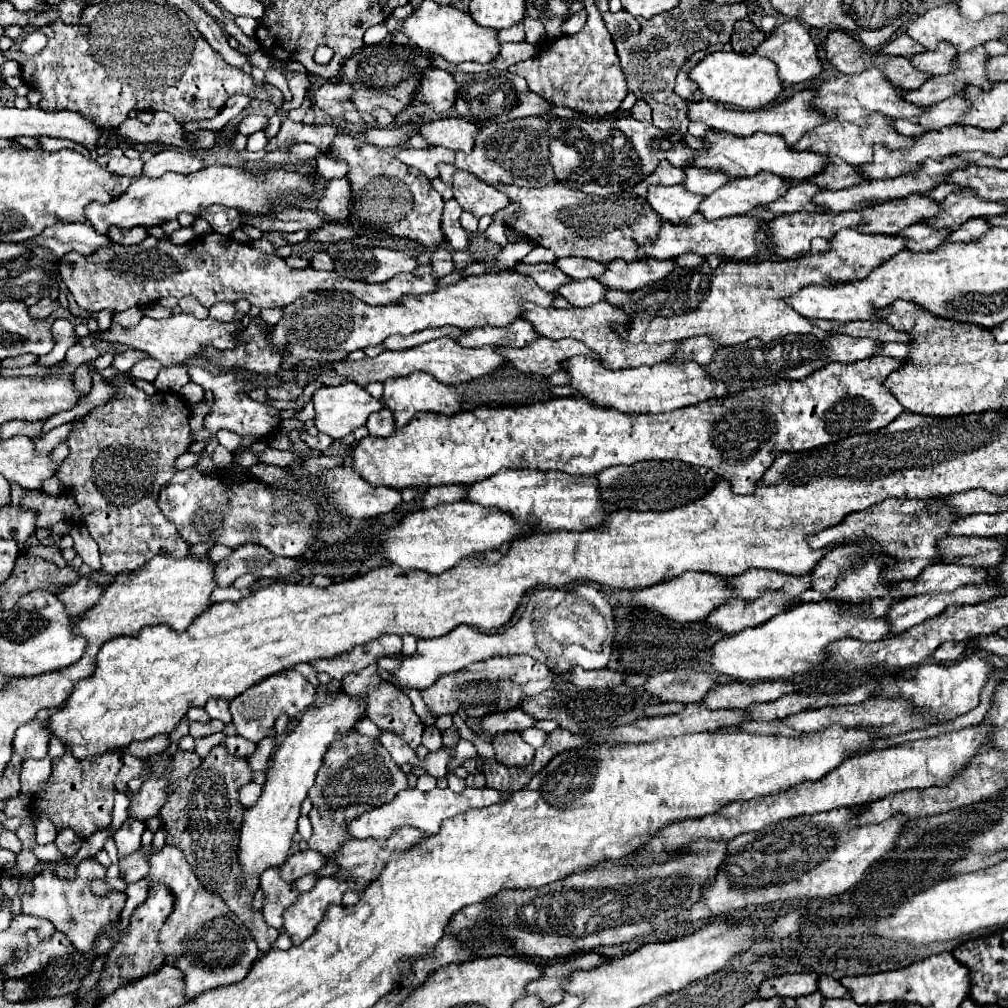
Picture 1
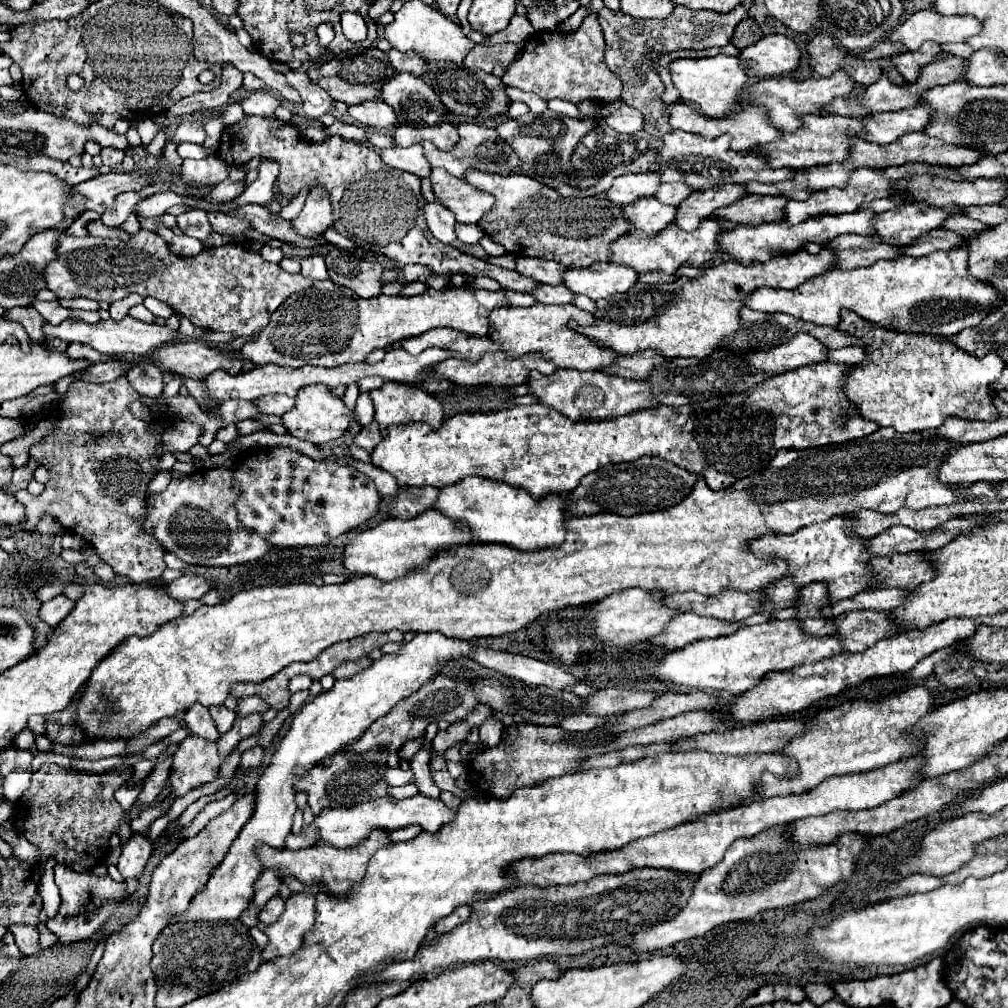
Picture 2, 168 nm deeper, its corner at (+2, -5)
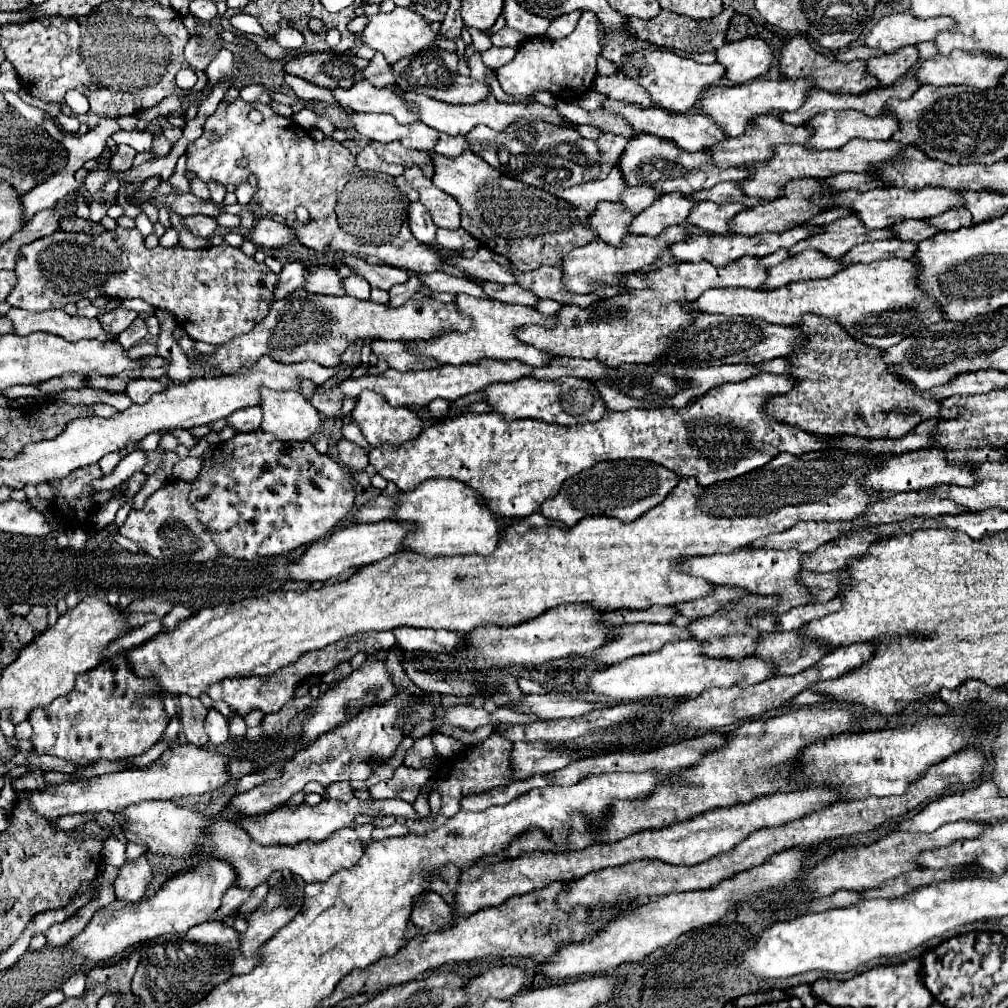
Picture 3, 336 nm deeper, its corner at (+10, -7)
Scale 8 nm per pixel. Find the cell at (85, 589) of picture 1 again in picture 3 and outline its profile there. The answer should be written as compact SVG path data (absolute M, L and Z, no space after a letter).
M34 606L30 610L30 614L26 616L26 620L34 626L34 630L40 634L48 628L48 608L46 606Z

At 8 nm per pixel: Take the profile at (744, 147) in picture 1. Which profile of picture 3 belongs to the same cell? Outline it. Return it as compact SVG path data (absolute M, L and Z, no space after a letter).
M640 134L634 136L628 146L624 148L622 156L620 156L620 164L618 168L622 170L626 182L630 186L638 186L638 184L648 184L654 188L660 188L664 192L682 192L682 194L692 194L694 190L704 190L704 188L692 188L692 186L706 186L712 188L720 182L742 182L746 178L750 178L754 174L754 168L718 168L712 160L712 156L704 150L700 152L686 152L680 150L676 144L664 140L664 138L656 138L652 134Z

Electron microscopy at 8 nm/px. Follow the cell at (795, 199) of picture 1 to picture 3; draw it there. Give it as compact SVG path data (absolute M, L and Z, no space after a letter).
M698 202L688 216L688 222L714 234L726 234L730 230L728 222L744 208L746 206L742 202L732 202L728 206L718 206L714 202Z

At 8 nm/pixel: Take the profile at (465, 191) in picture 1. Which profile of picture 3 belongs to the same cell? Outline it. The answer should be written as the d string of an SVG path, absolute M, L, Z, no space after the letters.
M416 166L408 168L404 172L404 176L410 182L410 186L418 190L420 202L428 208L428 212L430 212L432 220L436 222L436 226L448 228L448 230L460 228L462 208L450 194L444 194L440 188L436 188L434 182L430 182L422 174L422 170L416 170Z

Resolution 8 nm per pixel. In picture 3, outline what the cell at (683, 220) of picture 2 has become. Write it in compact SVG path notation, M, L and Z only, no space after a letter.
M680 192L664 194L654 206L636 214L636 218L632 220L630 232L646 234L646 236L658 236L668 226L684 224L694 206L696 206L696 200L688 198Z

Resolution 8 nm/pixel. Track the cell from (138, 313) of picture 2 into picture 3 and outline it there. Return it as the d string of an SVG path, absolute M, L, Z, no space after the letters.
M118 308L118 310L112 310L112 312L104 314L104 316L100 316L100 322L102 322L102 326L106 326L108 332L120 334L120 332L124 332L132 324L134 318L138 318L138 312Z

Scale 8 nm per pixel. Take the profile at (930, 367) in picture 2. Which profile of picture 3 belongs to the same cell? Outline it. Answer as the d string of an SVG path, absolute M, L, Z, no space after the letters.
M806 314L800 330L808 334L808 350L796 350L796 354L788 356L794 364L790 376L798 380L798 386L784 396L776 396L768 402L768 414L772 418L804 428L810 434L822 436L862 436L862 438L900 438L914 430L922 420L940 414L944 408L940 400L936 400L930 392L918 390L908 380L900 378L896 366L888 366L884 362L884 350L860 344L856 338L846 334L846 330L826 316Z

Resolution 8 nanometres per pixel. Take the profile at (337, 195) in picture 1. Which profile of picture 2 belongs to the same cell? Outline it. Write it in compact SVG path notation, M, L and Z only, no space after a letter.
M312 188L306 196L306 204L302 212L292 220L292 228L306 238L322 236L326 228L332 224L332 208L330 208L330 196L324 188Z

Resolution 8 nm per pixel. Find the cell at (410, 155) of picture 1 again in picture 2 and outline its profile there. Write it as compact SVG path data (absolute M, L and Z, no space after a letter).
M420 144L408 146L408 148L400 148L400 146L382 148L380 158L388 166L392 166L392 168L398 168L398 170L404 170L404 172L410 172L410 174L416 174L420 178L428 178L430 176L430 164L424 158L424 152L422 152L422 146Z

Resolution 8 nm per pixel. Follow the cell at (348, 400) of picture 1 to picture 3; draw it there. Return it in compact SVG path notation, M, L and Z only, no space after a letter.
M270 390L262 392L262 430L274 434L284 442L308 442L322 428L322 414L294 390Z

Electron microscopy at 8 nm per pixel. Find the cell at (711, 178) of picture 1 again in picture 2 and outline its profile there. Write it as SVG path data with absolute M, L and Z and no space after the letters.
M672 182L672 184L660 184L660 188L656 190L656 200L660 200L662 204L670 204L670 206L678 206L686 196L690 196L690 190L686 184L682 182Z

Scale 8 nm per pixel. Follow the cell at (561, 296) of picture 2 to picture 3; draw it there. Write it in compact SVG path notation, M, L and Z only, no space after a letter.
M484 282L482 284L484 292L500 302L506 304L522 304L522 306L536 306L538 296L532 294L530 290L524 290L518 284L494 284L494 282Z

